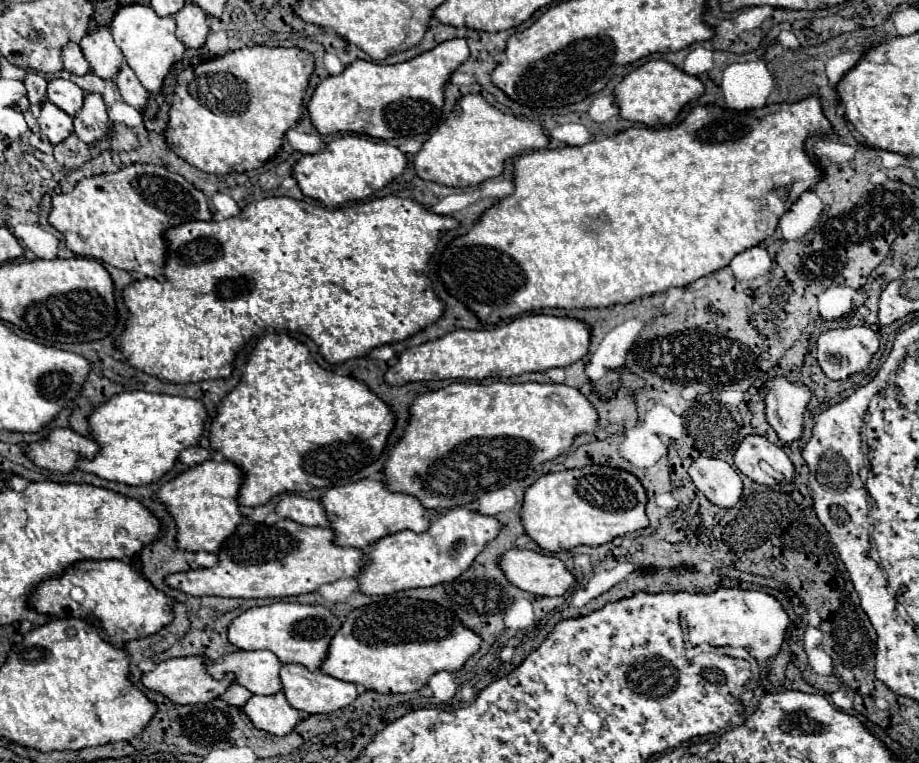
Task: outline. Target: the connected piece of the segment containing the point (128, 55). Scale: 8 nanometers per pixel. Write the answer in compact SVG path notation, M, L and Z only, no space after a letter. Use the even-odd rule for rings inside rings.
M143 4L123 6L111 22L111 34L115 38L115 44L121 48L127 64L149 92L157 92L161 88L163 78L173 66L173 62L181 60L185 54L185 46L175 36L175 18L173 16L159 18L151 6Z

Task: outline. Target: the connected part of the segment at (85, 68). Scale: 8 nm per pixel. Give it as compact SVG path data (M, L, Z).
M69 42L63 46L63 66L77 76L83 76L89 72L89 62L85 62L85 56L83 56L79 44Z

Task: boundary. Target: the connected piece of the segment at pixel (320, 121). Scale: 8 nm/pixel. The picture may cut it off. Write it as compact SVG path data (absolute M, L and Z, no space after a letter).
M463 38L447 40L437 44L433 50L427 50L407 62L393 64L393 66L383 66L383 64L373 64L367 60L355 60L349 64L341 74L329 76L319 86L315 88L311 100L309 100L309 118L313 128L319 134L337 134L337 132L353 132L353 134L367 134L371 138L387 140L387 138L399 138L399 136L415 136L429 132L443 108L443 86L447 84L449 74L461 66L469 56L467 42Z

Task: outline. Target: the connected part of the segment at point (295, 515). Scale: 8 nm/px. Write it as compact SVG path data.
M285 494L277 506L275 512L281 518L289 518L297 524L305 524L305 526L319 526L319 528L327 528L329 520L325 516L323 506L319 504L319 500L309 500L297 494Z

